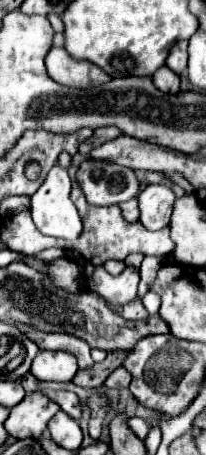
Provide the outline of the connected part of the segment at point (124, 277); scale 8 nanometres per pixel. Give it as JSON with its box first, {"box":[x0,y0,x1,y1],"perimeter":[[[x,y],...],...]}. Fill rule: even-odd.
{"box":[87,266,139,310],"perimeter":[[[97,266],[93,278],[87,284],[89,290],[93,288],[93,292],[97,292],[107,302],[107,306],[115,310],[117,306],[123,306],[137,296],[139,270],[127,266],[119,276],[111,276],[103,266]]]}

